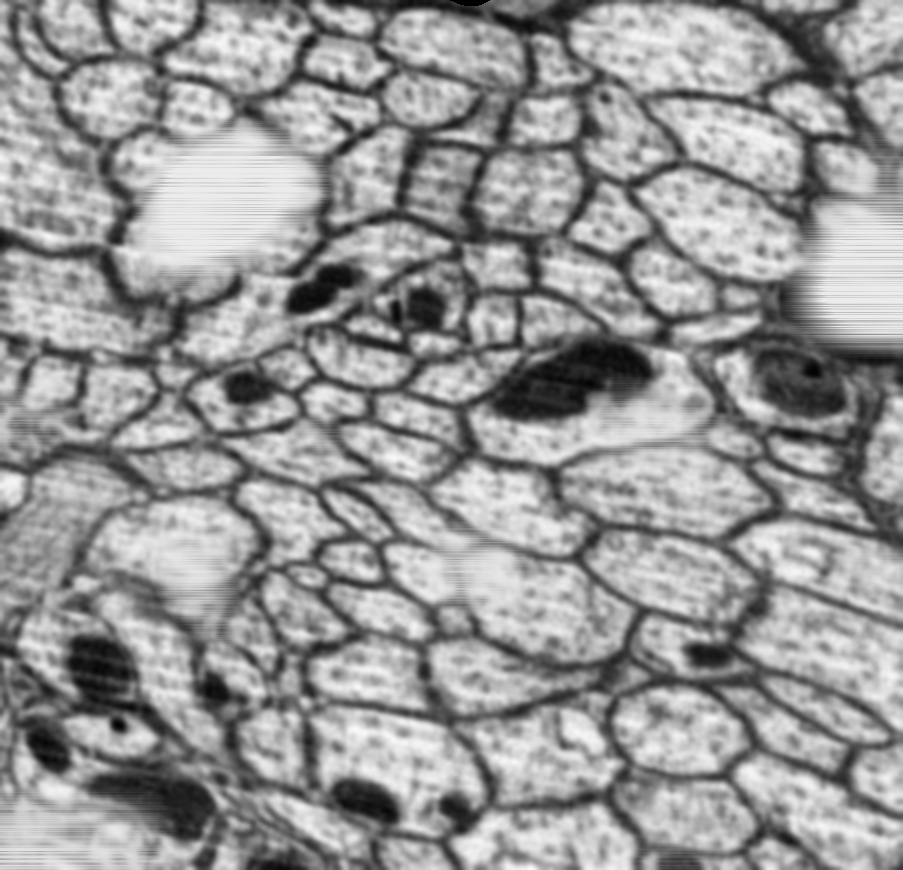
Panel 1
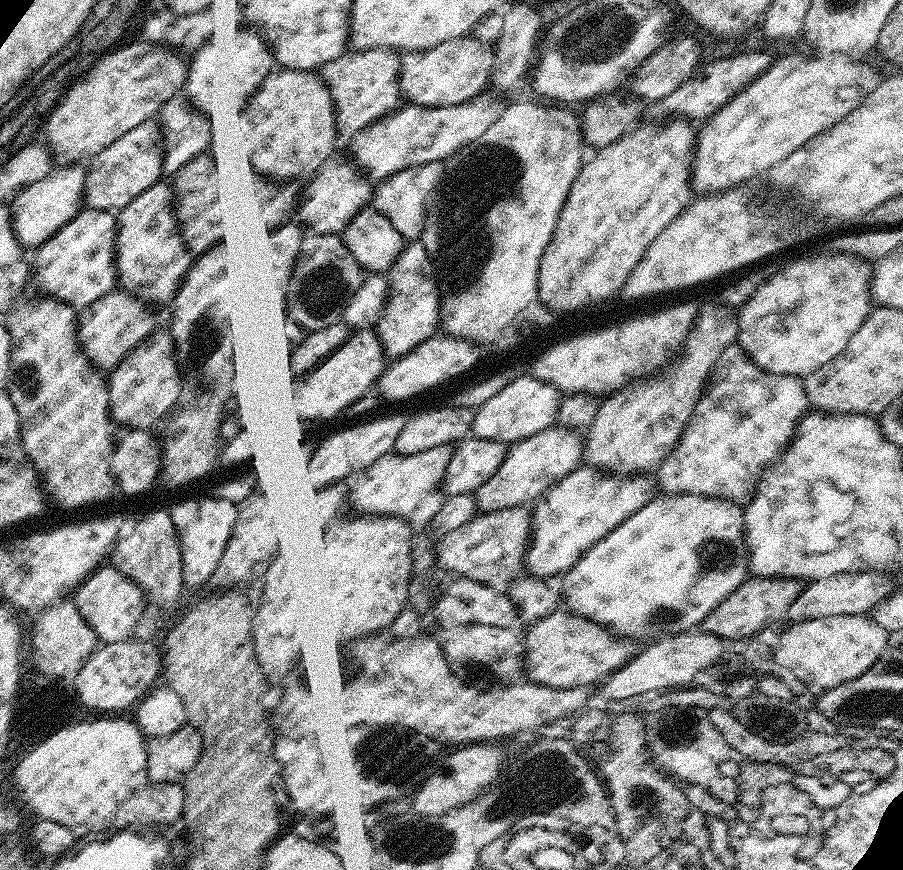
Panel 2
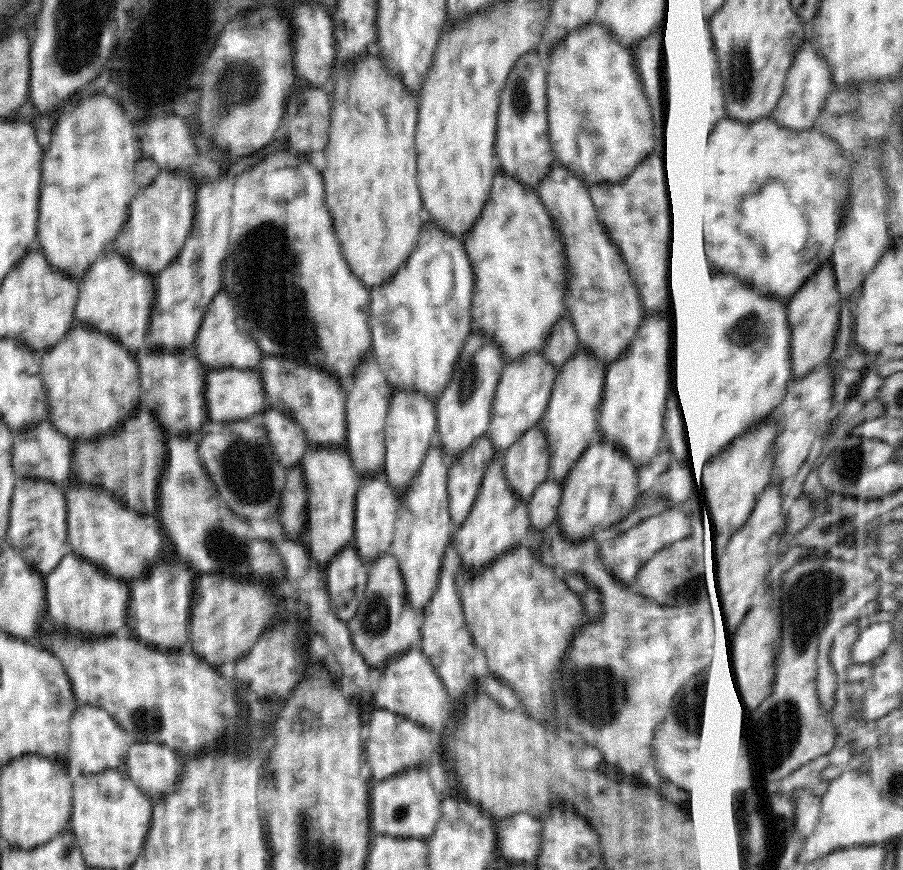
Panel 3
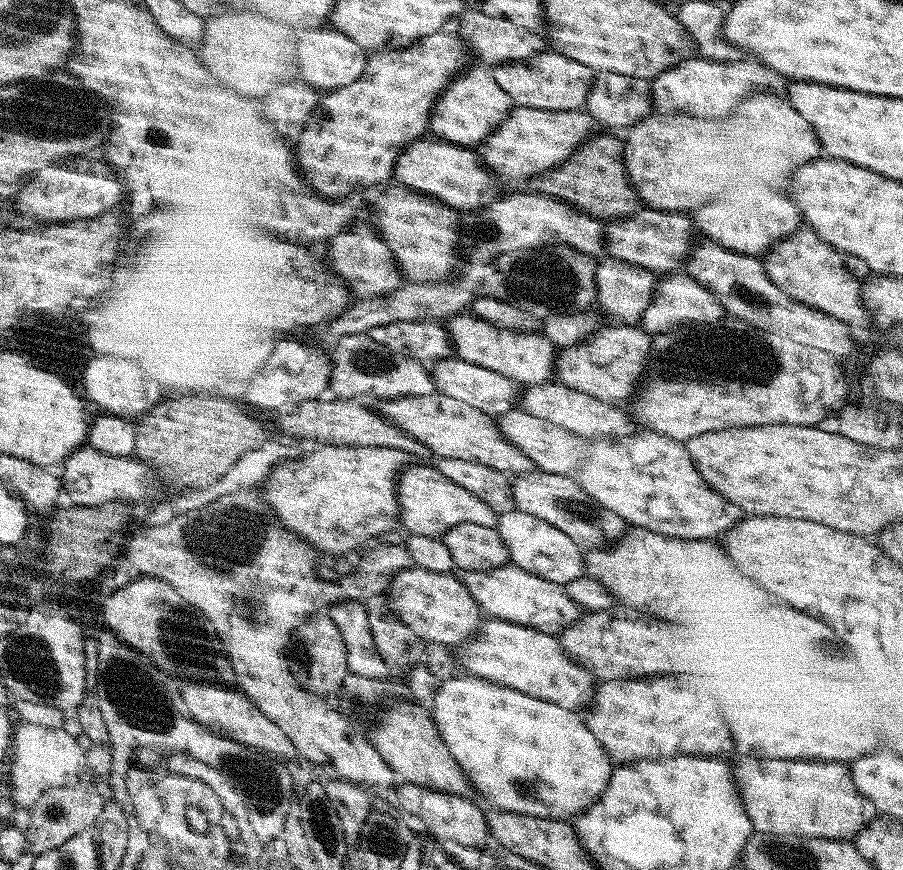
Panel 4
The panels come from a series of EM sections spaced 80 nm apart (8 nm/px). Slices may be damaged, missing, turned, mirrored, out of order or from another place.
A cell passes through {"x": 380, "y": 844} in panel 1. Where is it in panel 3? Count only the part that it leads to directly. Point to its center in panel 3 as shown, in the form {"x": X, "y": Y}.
{"x": 813, "y": 311}

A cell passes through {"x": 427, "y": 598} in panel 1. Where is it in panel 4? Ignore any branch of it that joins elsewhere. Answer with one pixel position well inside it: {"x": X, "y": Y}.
{"x": 535, "y": 545}

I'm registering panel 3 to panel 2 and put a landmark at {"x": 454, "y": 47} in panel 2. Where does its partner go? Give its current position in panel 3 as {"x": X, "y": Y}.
{"x": 143, "y": 215}

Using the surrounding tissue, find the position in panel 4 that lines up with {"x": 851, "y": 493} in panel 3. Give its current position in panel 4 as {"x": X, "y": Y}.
{"x": 348, "y": 839}

